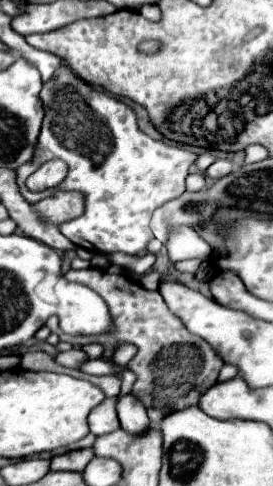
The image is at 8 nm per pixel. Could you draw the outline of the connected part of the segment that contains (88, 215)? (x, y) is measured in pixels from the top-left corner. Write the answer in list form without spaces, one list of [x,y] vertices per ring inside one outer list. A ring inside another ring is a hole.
[[[65,65],[57,69],[55,85],[45,83],[39,97],[45,117],[33,159],[17,169],[21,195],[31,205],[49,197],[51,191],[29,191],[25,179],[45,161],[65,161],[69,173],[59,187],[81,191],[91,201],[83,217],[61,223],[61,233],[87,251],[139,255],[153,239],[149,229],[153,211],[161,207],[161,203],[173,201],[185,193],[185,177],[197,157],[179,145],[153,141],[149,135],[141,133],[135,113],[123,101],[93,89]]]

